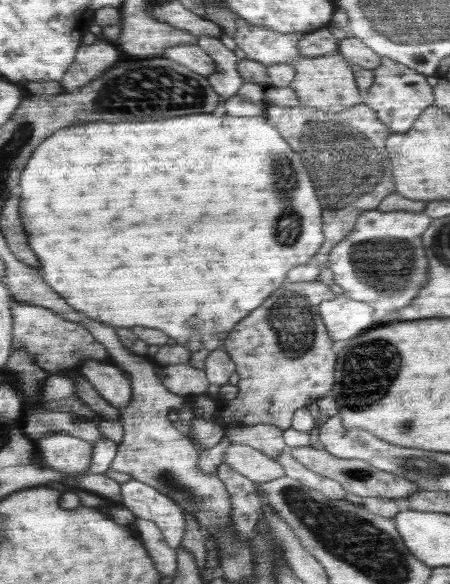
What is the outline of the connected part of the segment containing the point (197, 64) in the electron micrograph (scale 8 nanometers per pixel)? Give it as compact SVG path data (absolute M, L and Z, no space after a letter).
M197 45L169 47L163 51L163 57L172 59L202 76L210 77L213 73L219 71L215 61Z

